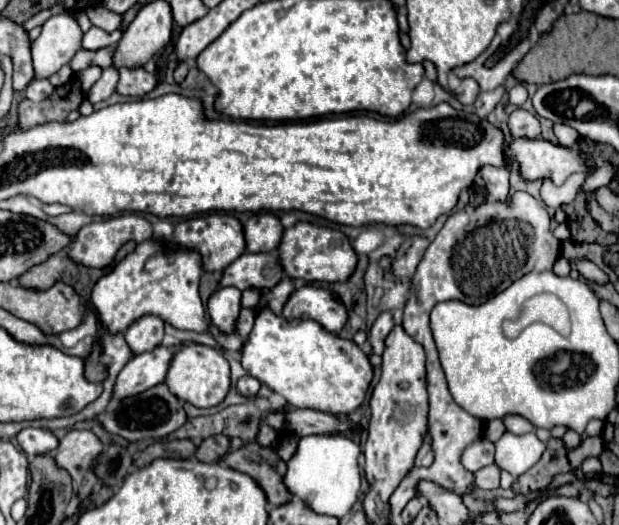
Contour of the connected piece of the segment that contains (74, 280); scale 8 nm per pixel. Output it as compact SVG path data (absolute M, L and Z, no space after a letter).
M55 255L55 257L49 257L47 261L31 267L27 273L23 273L19 277L19 287L33 289L33 291L45 291L45 289L53 287L57 281L63 281L63 283L71 285L83 301L89 301L91 287L105 273L107 273L107 269L83 267L83 265L73 263L65 255Z

